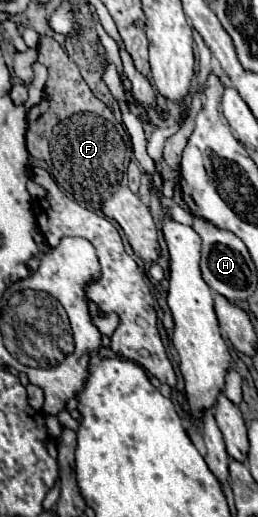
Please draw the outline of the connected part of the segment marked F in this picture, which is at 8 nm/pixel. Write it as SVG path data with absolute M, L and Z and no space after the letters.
M41 35L39 37L39 63L43 63L49 69L49 79L47 79L47 101L35 105L27 113L27 149L31 157L47 163L51 169L55 181L59 185L69 185L73 191L73 197L79 205L85 205L87 209L95 213L105 213L109 219L117 221L121 229L125 231L125 237L133 251L143 257L143 261L157 261L159 259L159 243L157 243L157 227L155 221L149 213L149 209L139 201L135 193L129 191L125 183L125 167L129 163L130 141L129 136L123 127L119 128L119 123L115 121L113 113L91 93L87 83L81 79L81 73L77 65L67 57L65 49L51 37Z

